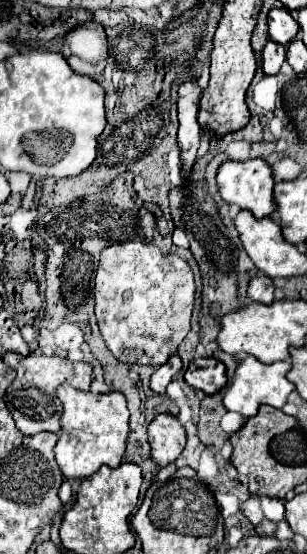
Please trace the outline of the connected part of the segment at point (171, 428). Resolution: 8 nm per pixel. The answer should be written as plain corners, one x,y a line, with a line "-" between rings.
161,413
149,423
151,457
159,467
175,461
185,447
185,429
171,413

